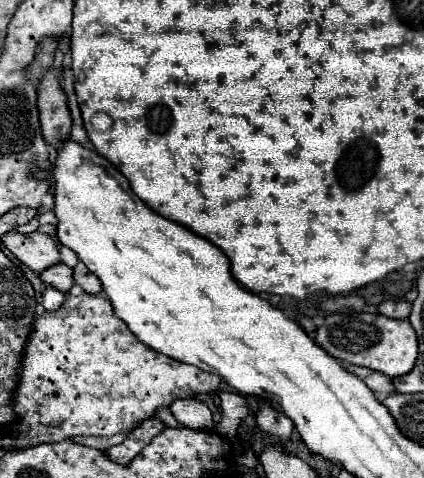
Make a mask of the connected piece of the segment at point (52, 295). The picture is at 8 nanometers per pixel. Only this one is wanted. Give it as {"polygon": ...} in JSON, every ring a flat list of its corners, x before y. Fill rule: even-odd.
{"polygon":[[47,288,43,292,43,306,45,306,45,310,57,310,57,308,63,306,63,302,65,302,65,294,63,292,59,292,55,288]]}

